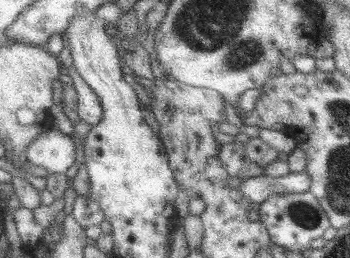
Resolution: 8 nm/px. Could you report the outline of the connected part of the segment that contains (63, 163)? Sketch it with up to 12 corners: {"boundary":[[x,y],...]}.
{"boundary":[[56,127],[28,147],[28,161],[54,174],[76,162],[72,135]]}

